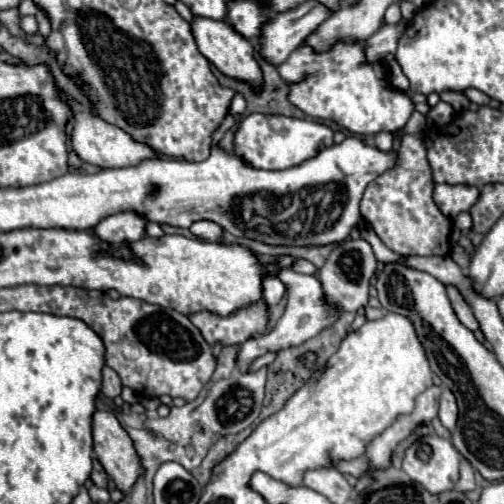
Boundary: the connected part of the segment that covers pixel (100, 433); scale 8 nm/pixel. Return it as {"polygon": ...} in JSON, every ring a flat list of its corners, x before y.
{"polygon":[[108,411,94,413,92,435,94,435,94,453,102,463,104,471,124,495,130,495,134,483,140,477,144,477,142,459,138,459,138,451,134,451,130,435]]}

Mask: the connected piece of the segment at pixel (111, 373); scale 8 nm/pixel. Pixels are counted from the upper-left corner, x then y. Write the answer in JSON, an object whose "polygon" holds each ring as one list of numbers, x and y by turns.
{"polygon":[[104,367,102,369,102,393,108,397,108,399,114,399,118,397,122,391,122,383,120,383,120,377,114,369,110,367]]}

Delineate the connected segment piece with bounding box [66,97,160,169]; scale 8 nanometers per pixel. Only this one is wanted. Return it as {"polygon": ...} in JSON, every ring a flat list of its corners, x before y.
{"polygon":[[66,97,74,107,74,131,72,131,72,147,74,151,90,165,96,165,100,169,120,169,120,167,136,167,138,163,146,159,158,159,158,151,146,143,138,143,132,135,126,135,120,127,114,127,106,123,100,117,90,115,78,101]]}

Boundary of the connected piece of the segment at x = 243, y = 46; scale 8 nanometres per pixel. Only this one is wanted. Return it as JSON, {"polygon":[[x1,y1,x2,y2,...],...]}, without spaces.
{"polygon":[[194,17,192,31,194,31,194,39,196,39,200,53,208,61,212,61,220,73,224,73,230,79,238,79,238,81,248,83,256,93,262,91,262,87,264,87,262,69,254,57,254,47,248,39,238,35,226,21,214,21,214,19,206,19,206,17]]}

